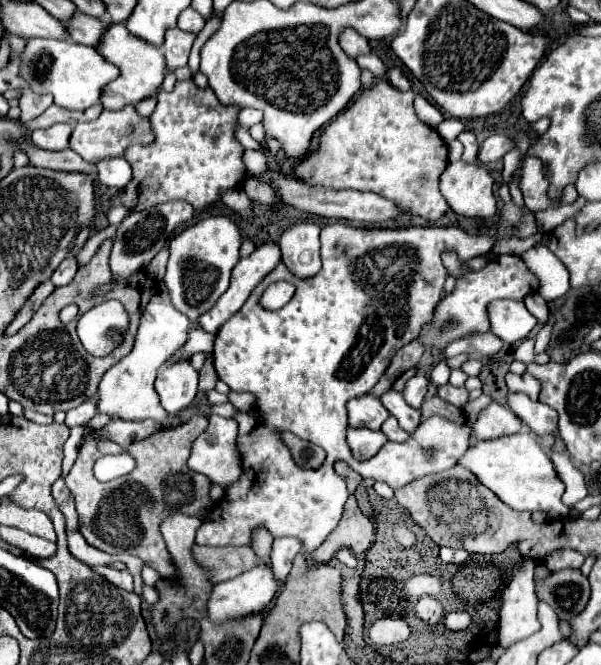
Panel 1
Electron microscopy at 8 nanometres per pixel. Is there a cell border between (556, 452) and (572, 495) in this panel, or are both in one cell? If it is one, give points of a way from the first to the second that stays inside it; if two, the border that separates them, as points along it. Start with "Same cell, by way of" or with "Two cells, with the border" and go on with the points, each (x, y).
Same cell, by way of (569, 474)

